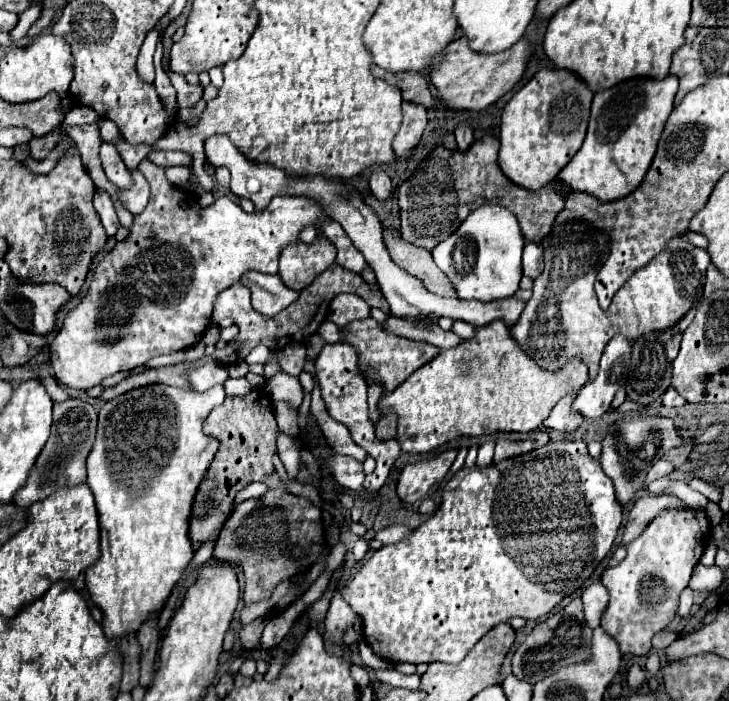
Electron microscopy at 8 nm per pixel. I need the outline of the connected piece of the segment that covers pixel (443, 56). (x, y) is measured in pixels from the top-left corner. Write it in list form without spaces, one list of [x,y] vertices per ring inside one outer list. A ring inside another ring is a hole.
[[[460,37],[448,43],[448,47],[444,47],[444,51],[432,59],[428,75],[432,85],[438,89],[438,99],[444,109],[482,111],[488,105],[496,103],[504,93],[508,93],[520,81],[530,53],[532,49],[524,39],[520,39],[518,43],[514,43],[510,49],[502,53],[484,55],[472,51],[466,39]]]

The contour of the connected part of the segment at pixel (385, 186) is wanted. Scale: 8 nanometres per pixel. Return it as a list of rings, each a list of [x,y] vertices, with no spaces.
[[[374,169],[372,177],[370,177],[370,191],[374,193],[376,199],[380,201],[386,201],[392,193],[392,183],[390,183],[390,177],[382,171],[382,169]]]

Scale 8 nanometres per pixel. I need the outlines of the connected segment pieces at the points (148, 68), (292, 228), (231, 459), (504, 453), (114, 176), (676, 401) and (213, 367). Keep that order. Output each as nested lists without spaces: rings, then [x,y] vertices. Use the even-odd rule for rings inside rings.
[[[152,29],[140,49],[140,55],[138,55],[138,75],[148,83],[153,83],[155,79],[155,67],[153,62],[154,49],[156,49],[156,43],[158,43],[158,31]]]
[[[144,159],[138,169],[150,183],[150,201],[148,207],[134,217],[124,259],[108,265],[108,261],[118,257],[118,251],[114,249],[104,261],[98,263],[86,297],[76,305],[76,309],[68,313],[50,345],[50,365],[54,369],[56,381],[70,389],[86,391],[94,385],[100,385],[104,377],[140,367],[152,357],[194,347],[210,325],[214,301],[224,289],[232,287],[248,269],[270,275],[278,273],[282,249],[298,243],[298,235],[304,227],[314,227],[318,221],[330,219],[324,207],[306,195],[276,195],[262,213],[246,213],[230,197],[218,197],[212,207],[202,209],[192,197],[188,197],[164,177],[164,169],[152,165],[148,159]],[[164,293],[182,293],[182,297],[166,297]]]
[[[252,389],[244,397],[226,397],[226,401],[214,407],[208,415],[204,431],[208,437],[216,437],[220,441],[220,449],[196,493],[192,507],[190,539],[194,543],[194,549],[198,549],[198,545],[220,531],[232,511],[232,503],[238,491],[242,491],[252,481],[264,481],[274,471],[272,457],[276,455],[278,425],[274,419],[272,401],[266,391],[260,389]]]
[[[540,431],[538,439],[526,439],[526,441],[506,441],[506,439],[498,439],[496,441],[496,451],[494,451],[494,461],[500,463],[504,459],[512,459],[518,455],[524,455],[536,447],[542,447],[548,443],[548,433]]]
[[[102,143],[102,147],[100,147],[100,159],[102,159],[102,167],[106,171],[106,177],[116,187],[130,187],[132,185],[130,171],[126,169],[122,157],[118,155],[118,151],[116,151],[116,147],[112,143]]]
[[[670,387],[670,389],[664,393],[662,403],[664,403],[664,405],[668,405],[668,407],[682,407],[682,405],[686,403],[686,399],[684,399],[684,397],[680,397],[680,395],[674,391],[674,387]]]
[[[206,363],[204,367],[188,373],[188,379],[198,391],[206,391],[212,385],[224,383],[228,379],[228,367],[222,367],[220,363]]]

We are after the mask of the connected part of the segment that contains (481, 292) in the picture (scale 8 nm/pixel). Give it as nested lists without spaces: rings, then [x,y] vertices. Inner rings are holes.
[[[486,203],[468,215],[468,219],[458,227],[456,233],[446,237],[436,251],[432,251],[434,263],[448,275],[458,299],[478,299],[496,301],[512,297],[518,291],[522,279],[522,249],[524,237],[520,235],[520,225],[510,211],[504,207],[494,207]]]

